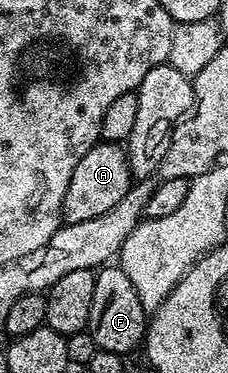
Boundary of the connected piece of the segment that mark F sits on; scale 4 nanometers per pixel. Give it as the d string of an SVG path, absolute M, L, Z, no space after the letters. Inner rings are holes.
M108 264L96 273L93 284L93 304L89 307L89 320L87 330L93 336L96 347L105 352L117 352L124 356L130 355L130 350L135 350L144 345L147 336L147 324L149 321L149 311L141 304L137 296L137 288L129 284L129 276L117 264Z

